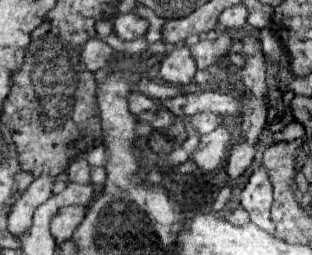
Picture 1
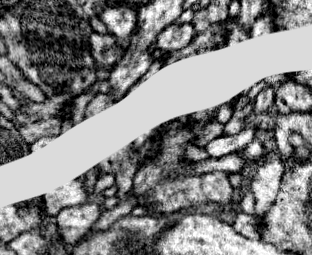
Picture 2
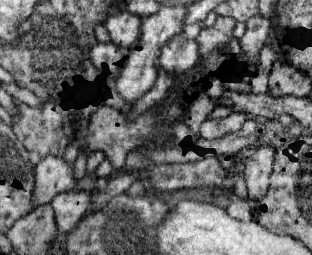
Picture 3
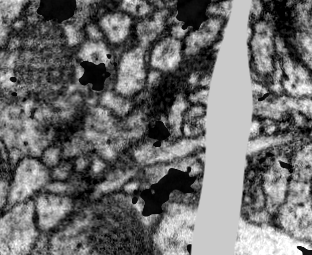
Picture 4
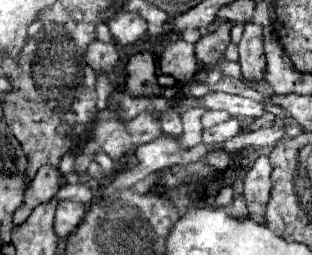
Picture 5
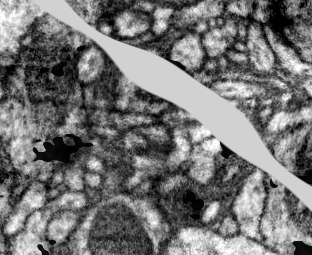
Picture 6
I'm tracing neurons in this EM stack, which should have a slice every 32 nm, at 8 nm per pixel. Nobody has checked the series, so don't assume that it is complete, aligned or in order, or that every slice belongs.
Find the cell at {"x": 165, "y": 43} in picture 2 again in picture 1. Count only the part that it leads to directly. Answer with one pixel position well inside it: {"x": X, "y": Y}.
{"x": 179, "y": 68}

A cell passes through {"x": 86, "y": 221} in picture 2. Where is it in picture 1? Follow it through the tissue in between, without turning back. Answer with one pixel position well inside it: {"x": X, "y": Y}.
{"x": 63, "y": 225}

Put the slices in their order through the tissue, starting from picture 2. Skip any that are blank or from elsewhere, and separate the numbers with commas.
2, 3, 4, 5, 6, 1

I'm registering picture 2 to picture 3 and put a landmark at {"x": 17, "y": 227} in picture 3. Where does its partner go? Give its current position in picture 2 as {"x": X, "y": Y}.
{"x": 21, "y": 239}

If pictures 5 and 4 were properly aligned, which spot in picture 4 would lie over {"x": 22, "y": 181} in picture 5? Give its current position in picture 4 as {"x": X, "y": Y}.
{"x": 2, "y": 177}

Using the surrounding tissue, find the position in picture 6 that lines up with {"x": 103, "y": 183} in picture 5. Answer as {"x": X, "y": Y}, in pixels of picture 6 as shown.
{"x": 99, "y": 188}

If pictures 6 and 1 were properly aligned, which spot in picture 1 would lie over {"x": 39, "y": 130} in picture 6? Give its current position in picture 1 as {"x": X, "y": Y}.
{"x": 47, "y": 120}

